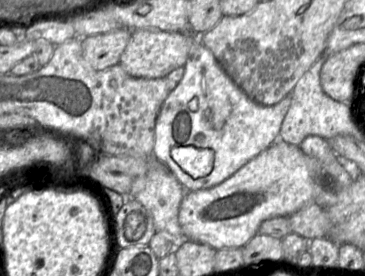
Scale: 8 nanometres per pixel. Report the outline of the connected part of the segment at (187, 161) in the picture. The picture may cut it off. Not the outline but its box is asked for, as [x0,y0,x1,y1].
[153,32,292,191]

